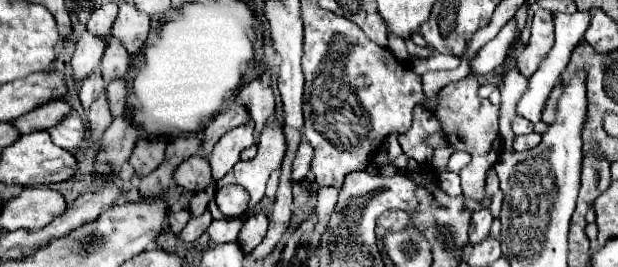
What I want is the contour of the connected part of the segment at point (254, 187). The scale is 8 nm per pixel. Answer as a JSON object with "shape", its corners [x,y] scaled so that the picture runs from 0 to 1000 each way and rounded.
{"shape":[[[440,438],[430,476],[421,498],[417,521],[417,581],[405,596],[401,610],[382,610],[375,640],[353,678],[353,693],[369,693],[369,685],[385,685],[405,723],[405,775],[398,805],[408,805],[417,775],[417,760],[427,738],[434,663],[440,655],[443,633],[453,625],[460,566],[463,566],[463,521],[460,498],[450,476],[447,438]]]}

